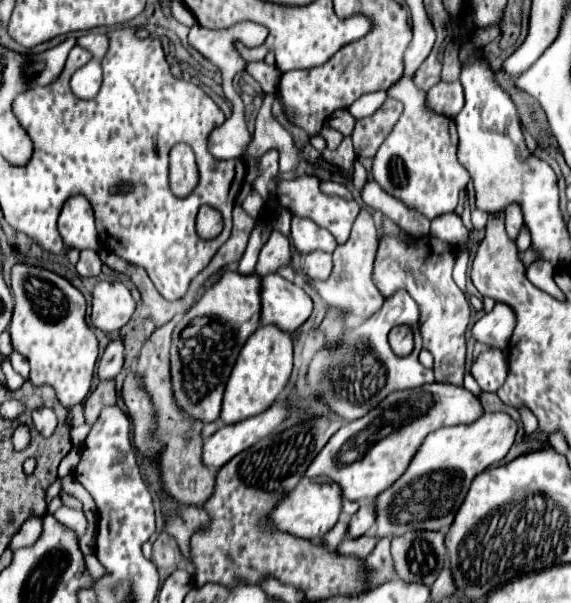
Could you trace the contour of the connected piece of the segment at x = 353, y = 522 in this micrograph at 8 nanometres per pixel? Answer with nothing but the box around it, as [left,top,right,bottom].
[348,502,376,536]

